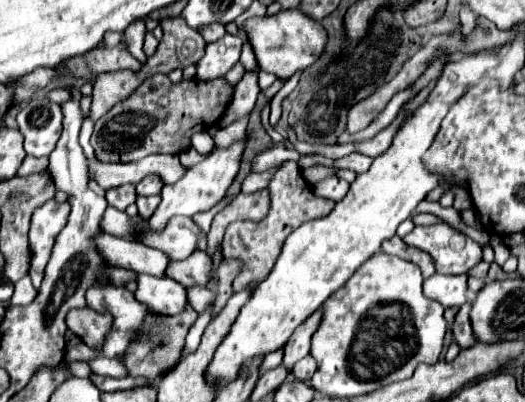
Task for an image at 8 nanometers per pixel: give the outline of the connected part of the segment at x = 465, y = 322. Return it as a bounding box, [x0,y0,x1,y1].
[451,301,475,349]

